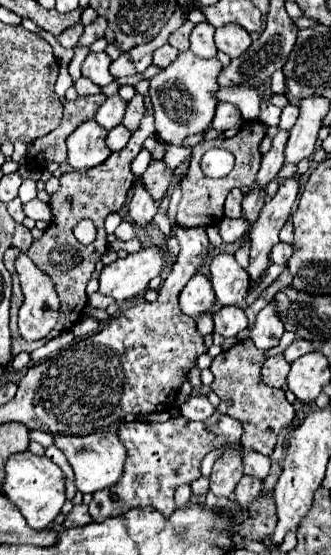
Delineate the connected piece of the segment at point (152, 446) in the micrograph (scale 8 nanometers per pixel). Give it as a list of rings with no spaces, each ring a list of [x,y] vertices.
[[[214,412],[204,422],[194,422],[194,420],[186,420],[184,416],[178,416],[162,424],[146,422],[146,420],[134,420],[134,422],[120,424],[118,436],[128,448],[126,474],[122,476],[122,482],[114,486],[114,490],[94,492],[94,498],[90,502],[92,520],[104,522],[104,518],[122,516],[130,508],[146,508],[146,506],[154,506],[162,514],[172,514],[176,508],[174,490],[180,484],[192,482],[202,476],[200,474],[202,458],[210,450],[226,442],[240,442],[242,434],[244,434],[242,422],[226,414],[220,414],[220,412]]]

